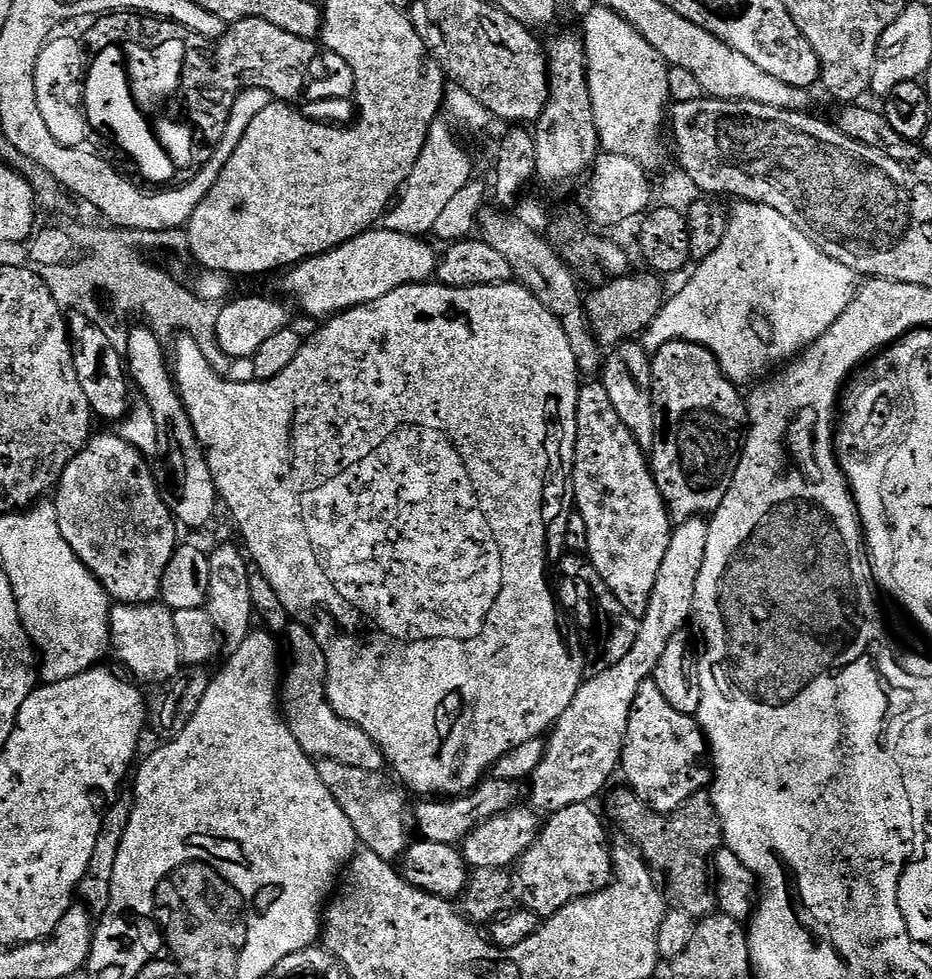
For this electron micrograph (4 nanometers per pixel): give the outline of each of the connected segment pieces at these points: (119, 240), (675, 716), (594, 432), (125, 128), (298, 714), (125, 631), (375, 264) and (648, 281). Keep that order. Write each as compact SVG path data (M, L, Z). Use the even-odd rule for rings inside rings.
M104 226L104 236L88 240L88 268L48 268L48 276L56 276L56 301L61 306L68 306L79 296L109 292L118 303L128 308L141 308L150 319L177 328L177 333L193 336L213 366L220 366L226 357L216 340L217 305L201 300L193 289L191 292L170 273L163 272L144 257L144 248L176 248L179 244L181 247L179 231L138 232L131 228ZM111 230L114 235L108 236Z
M652 678L641 686L633 703L619 767L628 779L627 787L655 812L676 812L693 796L705 791L714 779L710 749L699 723L674 710Z
M600 382L585 383L580 389L576 460L572 464L570 492L574 497L575 511L580 511L580 516L584 519L582 529L588 536L586 556L591 566L598 570L625 613L628 611L635 618L643 617L650 605L651 592L658 582L662 560L670 547L674 521L668 514L668 504L652 475L649 457L618 416L610 395Z
M108 50L98 60L92 78L86 86L80 86L74 93L74 98L82 98L78 105L79 111L84 111L84 124L97 136L95 151L103 156L109 164L119 165L120 147L136 162L141 174L151 185L162 186L171 183L176 174L175 165L169 154L160 144L157 133L144 118L143 109L137 106L132 88L130 74L126 65L125 51Z
M289 623L286 633L292 661L287 661L282 676L282 715L288 728L294 734L298 746L313 758L337 760L346 766L358 766L358 770L384 772L386 761L384 751L349 720L343 720L328 700L328 663L322 646L305 624Z
M163 602L112 604L112 614L108 619L110 648L113 653L116 651L117 658L133 672L131 675L137 681L160 684L163 680L172 682L180 676L185 661L173 613L172 608Z
M387 226L381 227L381 232L376 231L366 231L334 250L323 252L321 256L311 256L310 259L287 269L283 273L285 294L293 296L297 306L306 315L331 318L337 312L345 312L347 308L357 308L360 304L374 302L374 298L382 298L382 294L390 294L390 290L398 290L407 284L423 284L435 277L438 252L427 244L427 239L394 233Z
M631 273L609 279L606 281L608 283L585 295L587 318L593 334L598 338L604 338L604 336L637 337L652 324L654 318L660 313L666 302L661 282L663 279L657 273L645 273Z

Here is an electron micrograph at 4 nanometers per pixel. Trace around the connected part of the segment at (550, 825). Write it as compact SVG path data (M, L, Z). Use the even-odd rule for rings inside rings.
M591 803L570 805L553 811L547 817L535 844L538 850L530 854L530 862L538 862L538 874L518 876L523 891L532 899L531 911L547 918L572 900L581 896L593 896L607 888L614 879L613 845L608 845L608 832ZM549 818L549 820L548 820Z

